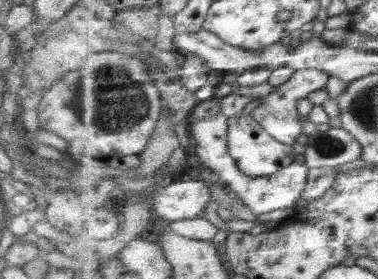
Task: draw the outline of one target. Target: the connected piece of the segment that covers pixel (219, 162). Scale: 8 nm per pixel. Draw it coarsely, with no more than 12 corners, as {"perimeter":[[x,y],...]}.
{"perimeter":[[229,118],[189,124],[193,150],[258,216],[296,206],[311,168],[248,176],[229,151]]}

